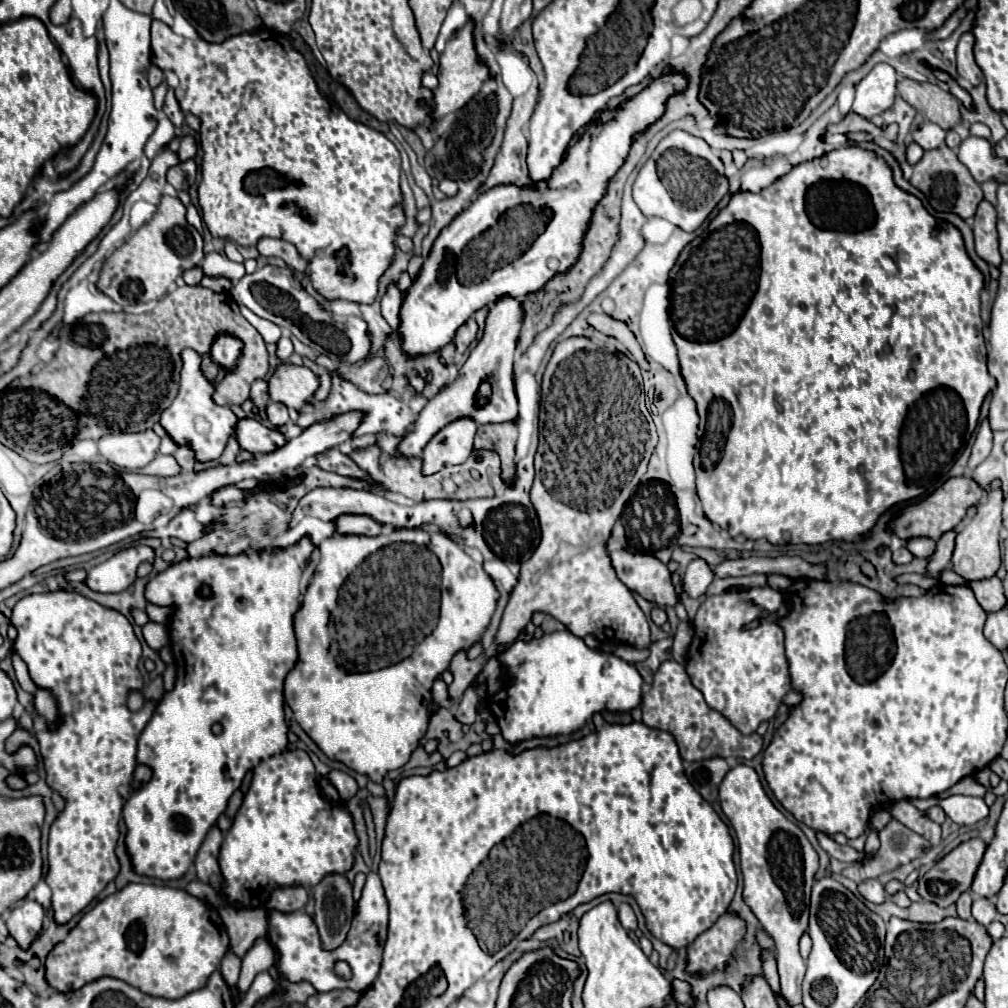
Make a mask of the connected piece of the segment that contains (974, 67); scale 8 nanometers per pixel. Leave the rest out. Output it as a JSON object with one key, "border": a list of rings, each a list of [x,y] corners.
{"border":[[[973,33],[961,35],[959,45],[957,45],[957,71],[959,71],[959,77],[969,79],[973,85],[979,85],[983,81],[983,73],[981,73],[979,65],[975,63],[973,43],[975,43]]]}

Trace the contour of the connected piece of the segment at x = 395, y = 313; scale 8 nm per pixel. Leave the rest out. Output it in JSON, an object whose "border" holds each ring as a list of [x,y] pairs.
{"border":[[[391,283],[381,297],[381,313],[391,327],[399,325],[399,307],[401,307],[401,291],[397,283]]]}

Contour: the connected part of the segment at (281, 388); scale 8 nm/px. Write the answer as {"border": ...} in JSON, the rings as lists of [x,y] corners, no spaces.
{"border":[[[279,363],[275,367],[275,373],[267,379],[267,385],[271,401],[279,401],[295,411],[301,411],[305,407],[305,401],[313,397],[319,381],[317,375],[305,365]]]}

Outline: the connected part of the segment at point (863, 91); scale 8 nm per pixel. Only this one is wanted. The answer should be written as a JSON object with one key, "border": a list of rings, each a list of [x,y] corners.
{"border":[[[877,63],[857,85],[853,111],[865,119],[873,119],[893,105],[897,73],[887,63]]]}

